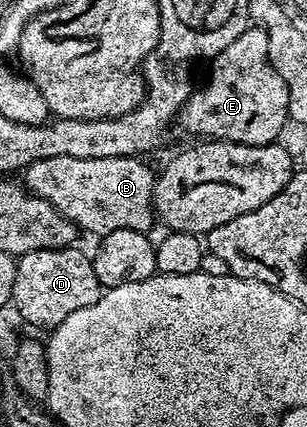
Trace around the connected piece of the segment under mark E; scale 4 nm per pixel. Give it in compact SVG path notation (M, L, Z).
M256 24L249 25L247 30L219 54L211 59L212 71L208 74L208 83L204 87L193 89L188 103L178 115L179 125L184 125L188 134L197 134L200 140L219 140L221 142L237 142L251 146L270 146L277 141L276 138L284 130L284 125L289 125L288 115L288 90L282 76L272 66L268 55L268 34L266 30Z

